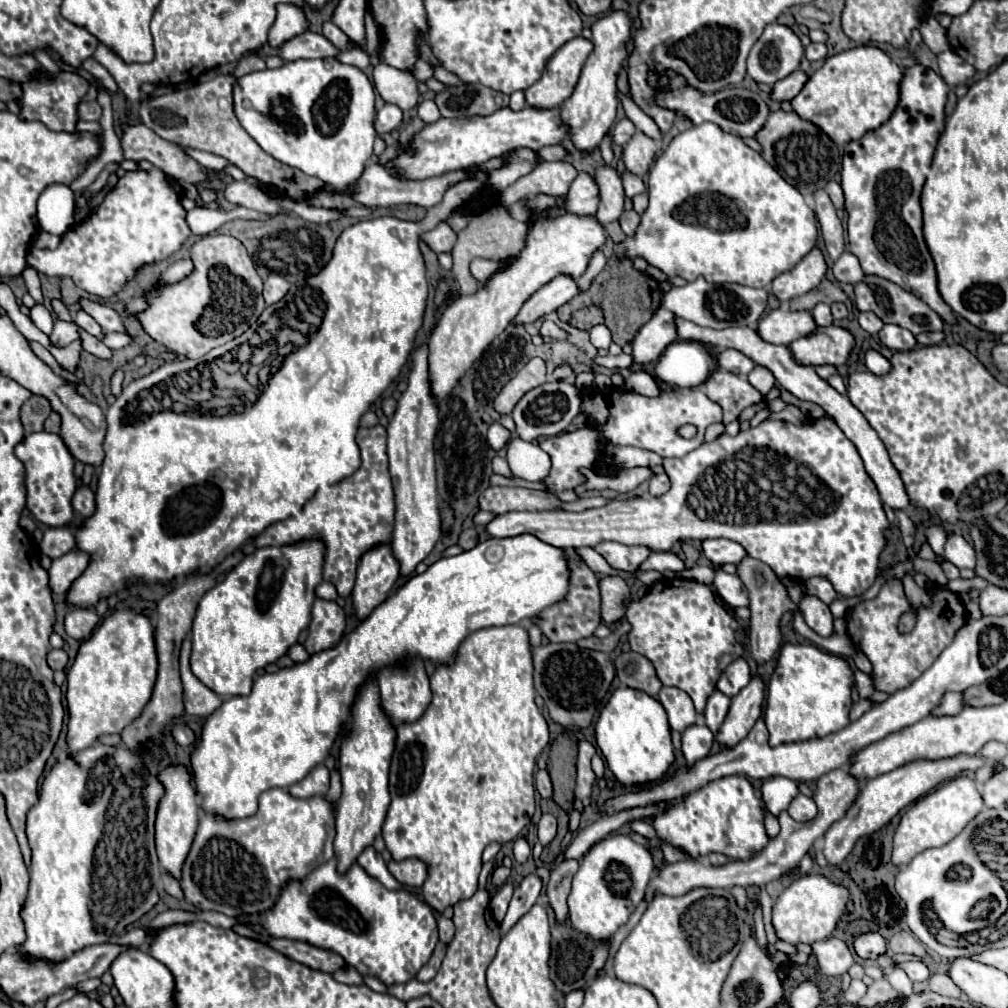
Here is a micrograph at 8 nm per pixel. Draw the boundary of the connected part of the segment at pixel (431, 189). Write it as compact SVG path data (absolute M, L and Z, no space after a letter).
M493 157L491 161L485 161L483 165L473 165L473 167L467 167L467 169L457 169L455 173L443 173L443 177L429 177L427 181L401 181L401 179L395 179L389 175L389 171L381 165L367 165L363 177L357 181L355 187L351 187L353 191L353 199L367 205L367 207L393 207L393 205L405 205L405 203L413 203L413 205L421 205L421 207L433 207L433 205L439 205L445 191L453 185L457 185L459 181L463 179L471 179L475 177L477 173L485 173L489 175L491 171L495 169L501 169L503 165L507 165L505 157Z

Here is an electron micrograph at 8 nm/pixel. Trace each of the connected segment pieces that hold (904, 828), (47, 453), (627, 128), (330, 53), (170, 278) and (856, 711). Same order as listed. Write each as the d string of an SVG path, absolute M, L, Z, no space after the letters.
M961 775L939 785L933 793L925 795L903 813L893 837L893 863L903 867L921 851L949 843L953 837L957 837L965 829L965 825L981 809L983 809L983 797L977 791L977 783L973 779Z
M47 431L31 433L15 447L15 455L25 465L27 509L33 513L33 517L47 527L63 527L67 521L71 521L71 497L77 491L77 479L73 475L75 461L69 455L61 437Z
M625 117L625 119L621 119L621 121L613 127L611 137L613 137L613 143L615 143L615 145L625 145L633 133L635 133L635 125Z
M305 31L299 33L295 37L291 37L289 41L285 41L281 47L271 47L269 43L261 45L257 55L259 57L269 57L269 55L277 55L283 61L297 61L297 59L327 59L327 57L335 57L339 51L335 49L335 45L331 41L327 41L323 35L313 33L313 31Z
M189 259L177 261L177 263L169 265L169 269L161 275L161 281L165 281L165 283L175 283L175 281L179 281L181 277L185 277L191 269L193 269L193 263L191 263Z
M867 699L855 701L853 707L851 707L851 711L849 711L849 719L851 719L851 721L857 721L857 719L859 719L867 709L871 709L871 707L873 707L873 703L867 701Z

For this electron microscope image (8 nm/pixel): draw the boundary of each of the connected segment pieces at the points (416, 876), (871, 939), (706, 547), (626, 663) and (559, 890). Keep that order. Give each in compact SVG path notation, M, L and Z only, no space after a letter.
M405 859L405 861L391 861L389 863L389 871L393 873L393 877L405 885L405 887L413 887L419 889L423 885L423 881L427 879L427 865L421 863L419 859Z
M865 933L855 939L855 951L861 957L877 959L879 955L887 953L887 941L879 933Z
M707 539L703 541L703 553L705 557L715 563L715 565L725 565L725 563L739 563L743 557L747 557L747 551L729 539Z
M627 651L621 653L615 659L615 667L617 667L617 677L621 681L621 685L631 687L631 689L639 689L651 697L657 697L659 689L663 687L659 683L659 679L655 677L653 665L639 653Z
M565 859L551 871L551 879L547 883L547 897L559 923L567 921L567 895L571 891L571 879L577 873L577 869L577 859Z

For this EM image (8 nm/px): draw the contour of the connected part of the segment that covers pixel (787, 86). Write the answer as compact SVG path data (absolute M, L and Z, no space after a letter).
M797 69L795 73L791 73L791 77L785 77L783 81L777 81L773 85L773 91L771 91L771 97L777 99L777 101L787 101L787 99L793 99L801 93L803 85L809 81L809 73Z

